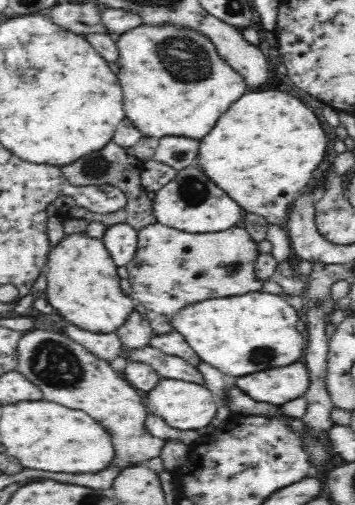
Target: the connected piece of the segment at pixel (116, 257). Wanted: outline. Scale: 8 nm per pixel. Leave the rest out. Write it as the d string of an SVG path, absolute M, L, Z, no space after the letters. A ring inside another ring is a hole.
M113 224L106 227L99 238L102 247L117 266L125 266L134 254L137 231L128 224Z

